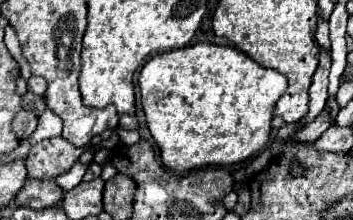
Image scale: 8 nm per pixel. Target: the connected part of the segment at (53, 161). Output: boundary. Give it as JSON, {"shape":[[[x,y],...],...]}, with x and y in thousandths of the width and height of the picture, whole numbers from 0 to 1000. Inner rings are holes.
{"shape":[[[173,623],[110,641],[88,668],[76,705],[76,777],[88,814],[156,814],[173,786],[190,786],[207,741],[224,723],[235,677],[212,677],[173,641]]]}

